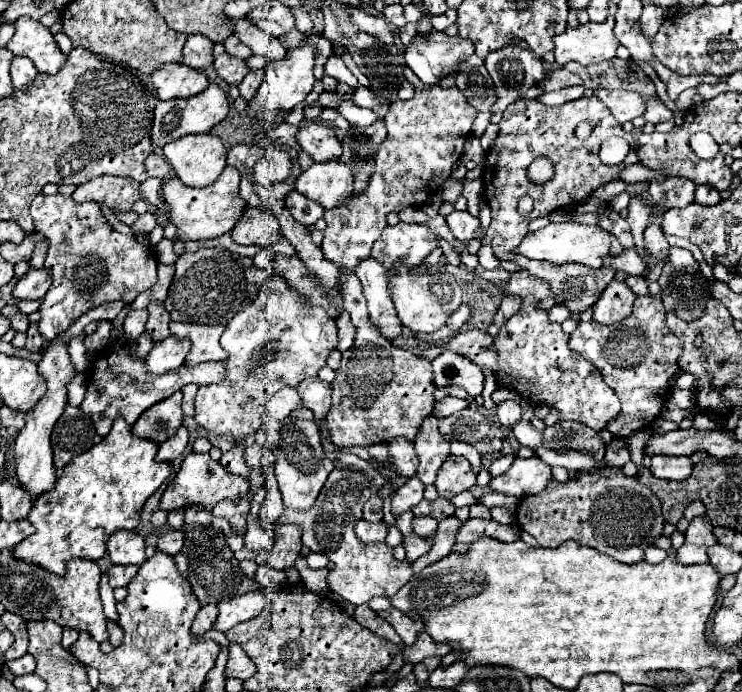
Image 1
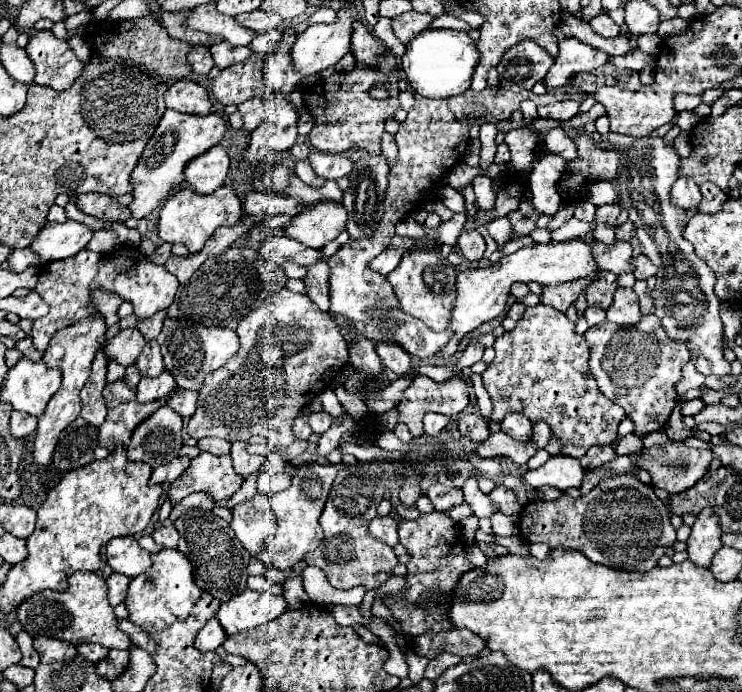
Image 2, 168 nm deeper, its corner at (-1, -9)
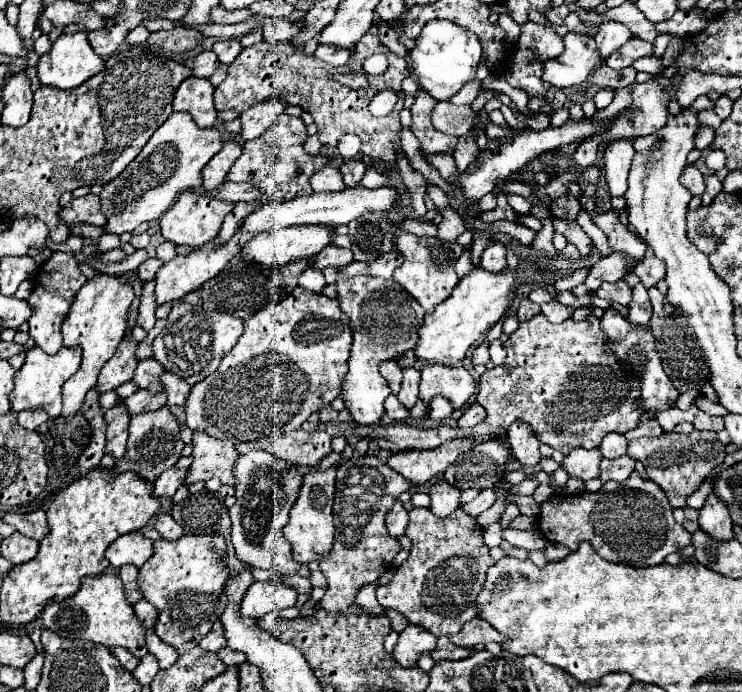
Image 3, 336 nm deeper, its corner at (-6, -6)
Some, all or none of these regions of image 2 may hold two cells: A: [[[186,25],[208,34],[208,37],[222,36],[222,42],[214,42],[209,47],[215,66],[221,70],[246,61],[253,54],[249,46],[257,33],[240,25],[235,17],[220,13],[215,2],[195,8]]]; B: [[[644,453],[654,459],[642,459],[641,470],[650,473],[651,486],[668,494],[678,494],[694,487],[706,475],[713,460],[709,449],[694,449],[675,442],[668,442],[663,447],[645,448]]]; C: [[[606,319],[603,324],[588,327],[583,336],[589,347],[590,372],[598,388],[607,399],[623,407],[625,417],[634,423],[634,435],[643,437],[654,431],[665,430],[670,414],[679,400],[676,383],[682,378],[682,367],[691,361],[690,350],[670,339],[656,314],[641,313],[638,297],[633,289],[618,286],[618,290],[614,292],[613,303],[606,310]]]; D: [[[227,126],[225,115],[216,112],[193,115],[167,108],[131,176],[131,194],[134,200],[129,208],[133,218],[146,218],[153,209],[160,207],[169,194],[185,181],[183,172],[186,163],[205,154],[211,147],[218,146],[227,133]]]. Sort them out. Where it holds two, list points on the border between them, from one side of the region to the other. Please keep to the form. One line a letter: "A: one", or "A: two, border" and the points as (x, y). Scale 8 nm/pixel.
A: two, border (222, 40), (234, 46), (248, 46)
B: one
C: two, border (643, 316), (630, 325), (619, 325), (606, 321)
D: one

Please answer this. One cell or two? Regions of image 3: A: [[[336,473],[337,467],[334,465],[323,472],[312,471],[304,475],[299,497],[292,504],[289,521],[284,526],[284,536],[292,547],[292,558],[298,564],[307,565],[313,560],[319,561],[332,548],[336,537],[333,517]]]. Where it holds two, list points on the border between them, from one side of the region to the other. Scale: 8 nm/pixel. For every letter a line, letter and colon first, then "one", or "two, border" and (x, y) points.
A: one

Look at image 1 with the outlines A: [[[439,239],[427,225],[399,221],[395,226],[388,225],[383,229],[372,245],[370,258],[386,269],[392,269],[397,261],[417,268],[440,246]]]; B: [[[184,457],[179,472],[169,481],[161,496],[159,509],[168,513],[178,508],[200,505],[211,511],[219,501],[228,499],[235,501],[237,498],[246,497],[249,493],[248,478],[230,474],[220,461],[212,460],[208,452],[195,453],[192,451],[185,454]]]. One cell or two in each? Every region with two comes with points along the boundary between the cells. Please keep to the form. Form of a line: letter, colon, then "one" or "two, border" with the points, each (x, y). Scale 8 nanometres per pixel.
A: one
B: one

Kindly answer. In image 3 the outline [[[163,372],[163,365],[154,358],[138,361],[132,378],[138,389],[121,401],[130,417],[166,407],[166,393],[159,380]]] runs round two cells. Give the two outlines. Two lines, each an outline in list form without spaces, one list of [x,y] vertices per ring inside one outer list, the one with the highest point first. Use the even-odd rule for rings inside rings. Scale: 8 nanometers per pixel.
[[[154,358],[140,360],[135,367],[133,382],[137,384],[138,389],[143,389],[157,394],[163,391],[163,385],[159,377],[163,375],[163,365],[159,364]]]
[[[137,389],[133,395],[128,396],[122,400],[124,411],[130,414],[130,417],[141,414],[142,412],[150,412],[159,408],[166,407],[166,393],[163,389],[162,392],[152,394],[152,392]]]

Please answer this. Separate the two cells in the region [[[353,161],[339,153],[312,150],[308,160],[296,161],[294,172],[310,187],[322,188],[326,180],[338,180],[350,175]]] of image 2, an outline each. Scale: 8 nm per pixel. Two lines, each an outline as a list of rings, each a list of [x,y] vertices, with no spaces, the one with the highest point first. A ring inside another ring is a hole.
[[[312,150],[308,160],[316,175],[324,180],[347,178],[353,170],[353,161],[339,153],[323,153],[323,151]]]
[[[309,160],[296,161],[294,172],[303,183],[310,187],[322,188],[326,183],[324,178],[319,178],[310,166]]]

